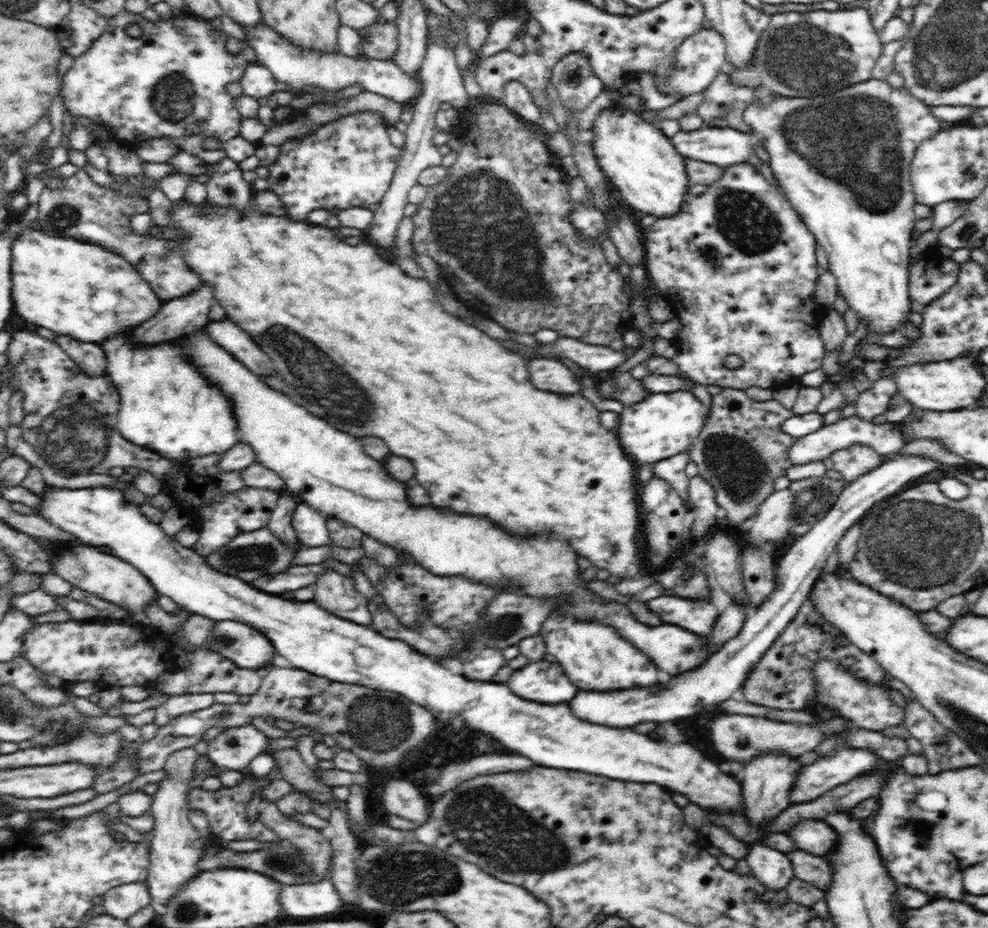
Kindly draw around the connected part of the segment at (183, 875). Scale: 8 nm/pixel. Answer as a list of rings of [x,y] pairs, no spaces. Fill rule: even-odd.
[[[194,747],[183,748],[170,754],[163,768],[167,776],[159,782],[159,788],[153,794],[151,802],[150,811],[155,826],[154,837],[149,845],[150,864],[146,881],[151,898],[164,905],[186,881],[202,872],[197,862],[204,857],[205,849],[194,845],[194,841],[200,838],[200,831],[188,819],[188,812],[191,811],[188,805],[188,792],[191,790],[188,782],[195,776],[198,757]]]

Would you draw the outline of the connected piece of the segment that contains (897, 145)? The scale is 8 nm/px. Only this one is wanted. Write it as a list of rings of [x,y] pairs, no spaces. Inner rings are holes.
[[[876,78],[840,88],[838,92],[828,95],[815,97],[783,97],[780,95],[767,103],[765,99],[757,99],[746,107],[743,112],[743,120],[750,126],[753,133],[764,141],[764,149],[770,158],[769,166],[774,178],[778,180],[780,190],[783,191],[792,208],[816,237],[818,246],[824,248],[828,255],[828,271],[837,278],[838,291],[846,298],[849,308],[855,310],[858,321],[860,319],[866,321],[867,332],[889,333],[902,327],[906,322],[915,321],[916,317],[909,305],[910,284],[908,282],[909,250],[913,241],[914,222],[917,220],[913,209],[916,199],[911,187],[910,165],[918,146],[924,140],[932,138],[938,131],[941,131],[946,122],[942,122],[938,117],[932,115],[930,107],[924,101],[909,94],[906,88],[891,88],[886,79],[876,80]]]

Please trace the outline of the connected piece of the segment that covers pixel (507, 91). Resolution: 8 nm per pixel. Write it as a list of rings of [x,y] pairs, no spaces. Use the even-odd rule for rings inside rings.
[[[508,82],[504,86],[504,95],[505,97],[500,100],[500,104],[506,106],[523,121],[542,124],[540,109],[532,101],[532,95],[520,82]]]

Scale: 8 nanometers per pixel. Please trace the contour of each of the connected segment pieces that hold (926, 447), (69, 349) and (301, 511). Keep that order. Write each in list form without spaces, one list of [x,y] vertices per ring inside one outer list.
[[[918,439],[912,442],[908,441],[900,452],[884,455],[884,462],[888,459],[893,459],[896,455],[924,455],[930,457],[934,461],[940,462],[943,466],[946,464],[964,464],[966,460],[962,457],[950,453],[944,444],[940,444],[936,439]]]
[[[56,335],[55,343],[68,353],[74,364],[78,364],[88,376],[106,374],[104,352],[96,344],[76,340],[68,335]]]
[[[299,502],[293,515],[292,527],[303,547],[321,547],[330,544],[327,518],[306,502]]]

